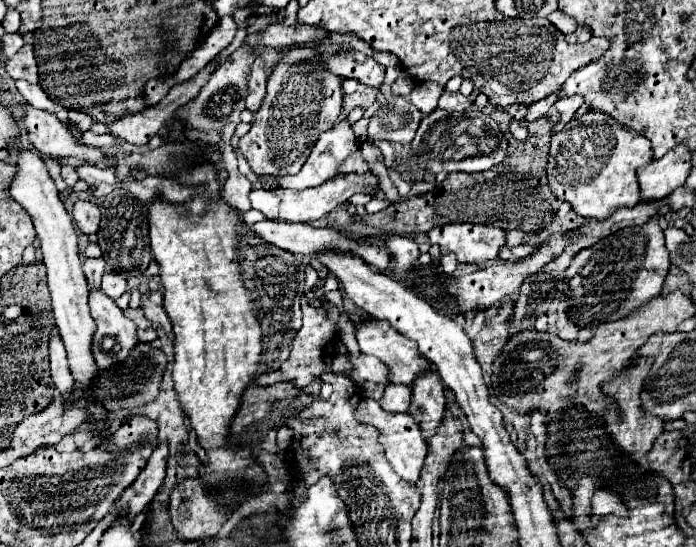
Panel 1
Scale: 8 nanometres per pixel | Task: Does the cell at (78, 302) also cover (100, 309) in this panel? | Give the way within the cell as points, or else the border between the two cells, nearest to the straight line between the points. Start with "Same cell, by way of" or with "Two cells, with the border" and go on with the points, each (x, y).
Two cells, with the border (89, 289), (88, 304), (90, 314), (96, 325), (91, 351), (99, 370)

